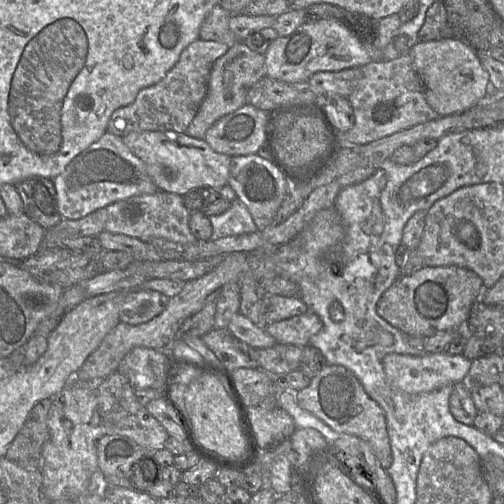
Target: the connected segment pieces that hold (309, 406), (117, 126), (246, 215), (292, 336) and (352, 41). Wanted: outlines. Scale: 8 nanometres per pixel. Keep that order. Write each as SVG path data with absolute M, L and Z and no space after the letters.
M326 364L309 381L309 385L297 392L298 405L322 420L339 434L353 435L368 443L381 467L387 470L392 464L392 452L386 429L383 409L365 392L355 375L340 365Z
M197 39L189 44L161 81L141 89L133 103L113 112L107 124L107 132L119 137L133 131L185 132L207 94L213 63L228 49L226 44L211 40Z
M238 199L221 215L212 215L208 219L213 229L211 240L258 231L248 208Z
M308 311L298 316L270 323L265 326L265 330L279 344L305 347L309 344L310 338L317 334L322 327L323 323L318 315Z
M334 18L308 20L292 34L275 39L264 56L266 76L288 83L307 82L317 72L361 68L372 61L365 44L345 23Z

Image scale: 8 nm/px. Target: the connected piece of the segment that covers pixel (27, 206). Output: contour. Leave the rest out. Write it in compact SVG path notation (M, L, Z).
M30 177L16 183L15 187L23 203L23 212L45 230L50 230L63 220L52 179Z

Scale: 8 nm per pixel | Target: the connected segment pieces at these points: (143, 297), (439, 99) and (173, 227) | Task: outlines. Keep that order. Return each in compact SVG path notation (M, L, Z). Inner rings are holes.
M134 289L126 295L120 310L120 322L138 325L164 311L170 297L154 290Z
M456 38L419 42L410 49L413 65L425 87L425 97L441 117L459 114L473 108L488 93L490 77L478 53Z
M157 190L151 194L131 196L105 207L104 231L128 235L148 242L152 238L164 238L179 244L191 244L198 240L189 228L190 211L185 207L183 196Z

